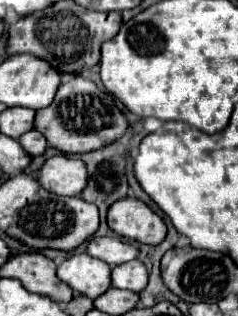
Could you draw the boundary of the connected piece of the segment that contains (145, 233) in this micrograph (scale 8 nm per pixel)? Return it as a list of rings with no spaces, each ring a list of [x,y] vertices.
[[[139,199],[115,201],[109,207],[107,223],[115,233],[139,243],[157,245],[167,235],[163,219]]]

